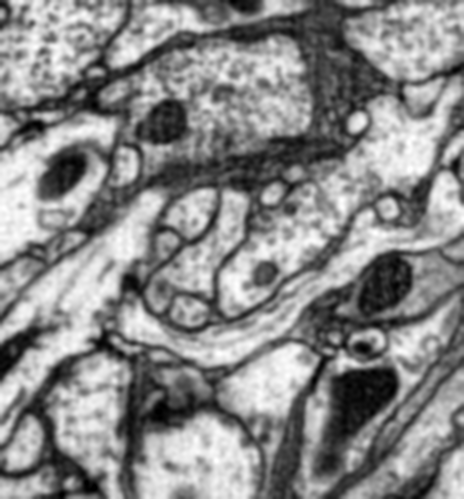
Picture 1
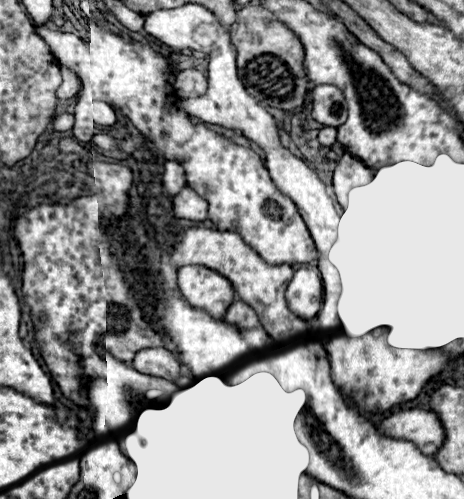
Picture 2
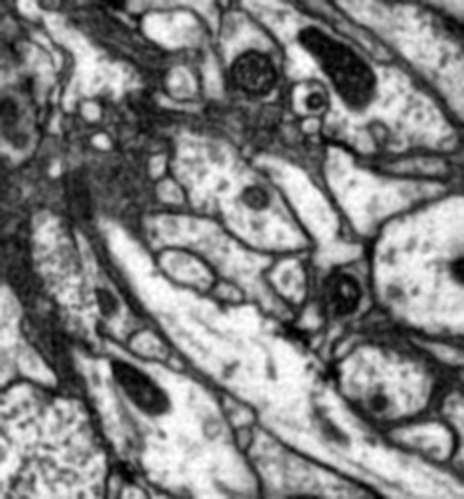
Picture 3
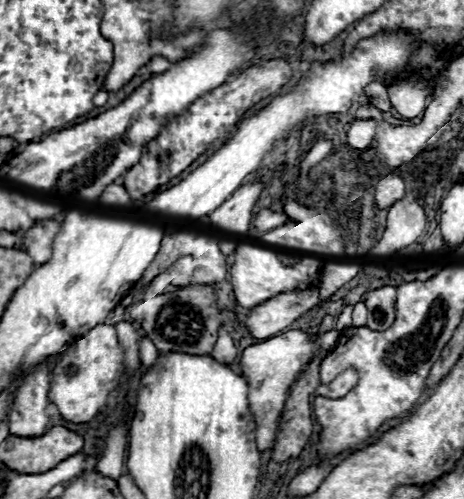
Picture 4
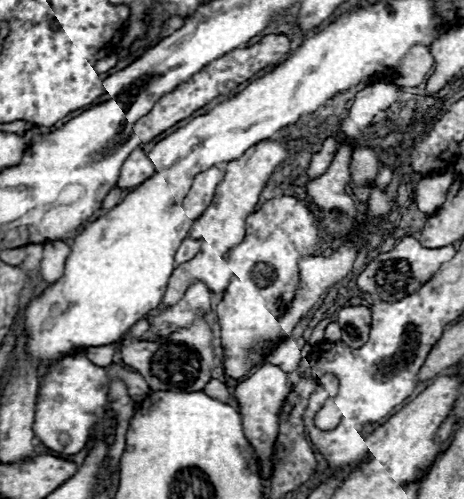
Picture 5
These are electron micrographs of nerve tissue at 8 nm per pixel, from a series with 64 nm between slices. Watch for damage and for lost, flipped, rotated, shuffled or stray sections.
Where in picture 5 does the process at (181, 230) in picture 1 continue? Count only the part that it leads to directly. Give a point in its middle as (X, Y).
(197, 201)

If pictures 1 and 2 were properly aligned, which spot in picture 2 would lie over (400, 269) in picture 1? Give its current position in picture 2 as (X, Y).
(253, 66)

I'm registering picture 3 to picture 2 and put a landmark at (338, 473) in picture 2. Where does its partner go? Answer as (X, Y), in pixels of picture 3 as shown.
(350, 467)

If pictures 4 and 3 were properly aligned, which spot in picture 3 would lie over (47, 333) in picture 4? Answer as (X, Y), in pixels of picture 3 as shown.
(322, 410)

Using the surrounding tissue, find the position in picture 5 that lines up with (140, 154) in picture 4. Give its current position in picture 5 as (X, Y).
(146, 105)

